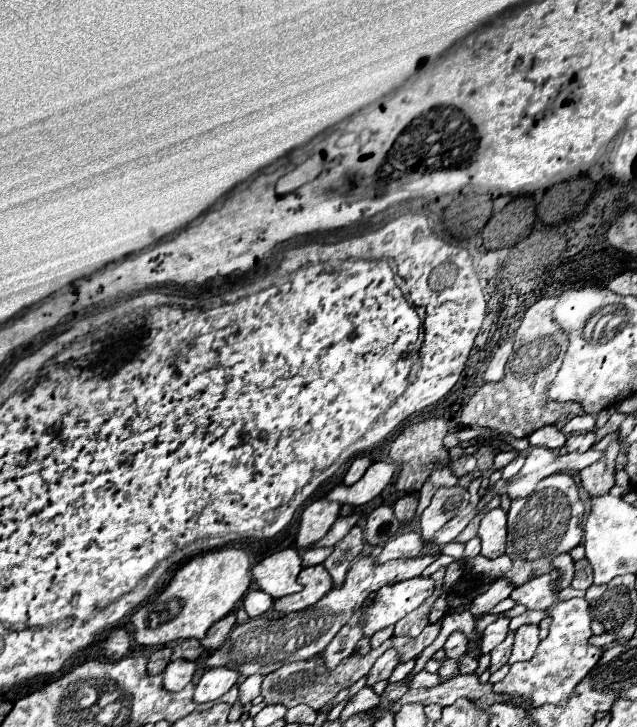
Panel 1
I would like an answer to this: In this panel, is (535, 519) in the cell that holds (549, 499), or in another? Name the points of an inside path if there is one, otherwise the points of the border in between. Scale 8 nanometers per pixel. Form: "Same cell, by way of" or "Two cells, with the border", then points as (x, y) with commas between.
Same cell, by way of (539, 513)

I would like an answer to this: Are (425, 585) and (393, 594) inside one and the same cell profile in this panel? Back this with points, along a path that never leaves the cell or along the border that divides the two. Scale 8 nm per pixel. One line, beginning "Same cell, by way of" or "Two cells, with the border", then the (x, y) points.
Same cell, by way of (397, 594)

